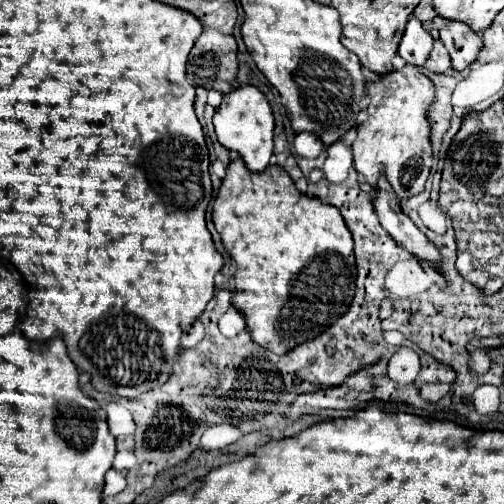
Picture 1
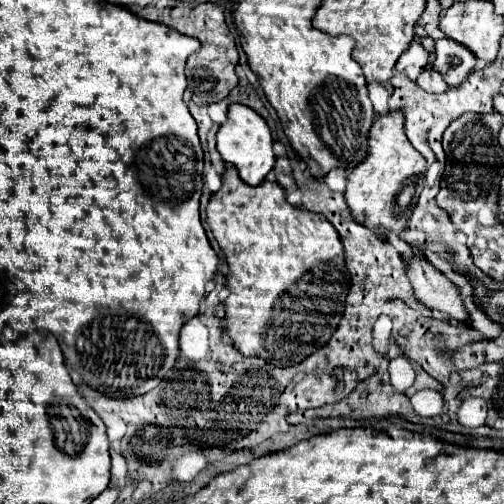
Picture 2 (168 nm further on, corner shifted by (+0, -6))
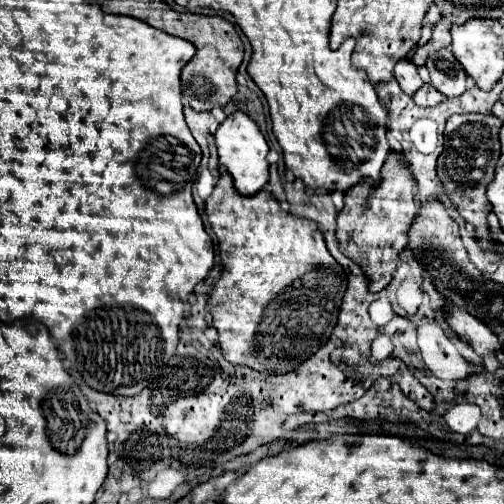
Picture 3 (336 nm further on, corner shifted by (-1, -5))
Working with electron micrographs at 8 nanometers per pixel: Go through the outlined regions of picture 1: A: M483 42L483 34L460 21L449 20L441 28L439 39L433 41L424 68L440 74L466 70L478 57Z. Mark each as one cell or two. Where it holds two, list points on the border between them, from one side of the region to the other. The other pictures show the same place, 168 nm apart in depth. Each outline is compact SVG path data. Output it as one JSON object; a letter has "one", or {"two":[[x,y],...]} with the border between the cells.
{"A":{"two":[[439,38],[446,47],[451,67],[454,70]]}}

